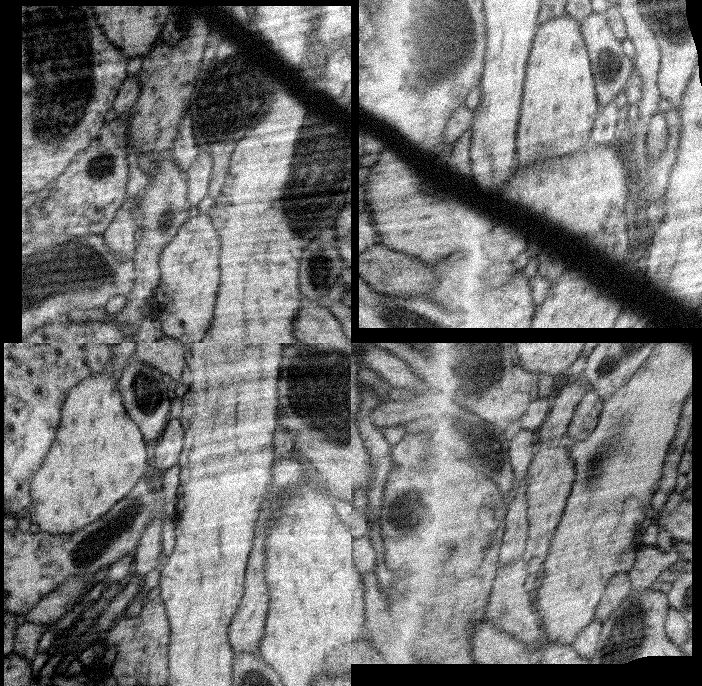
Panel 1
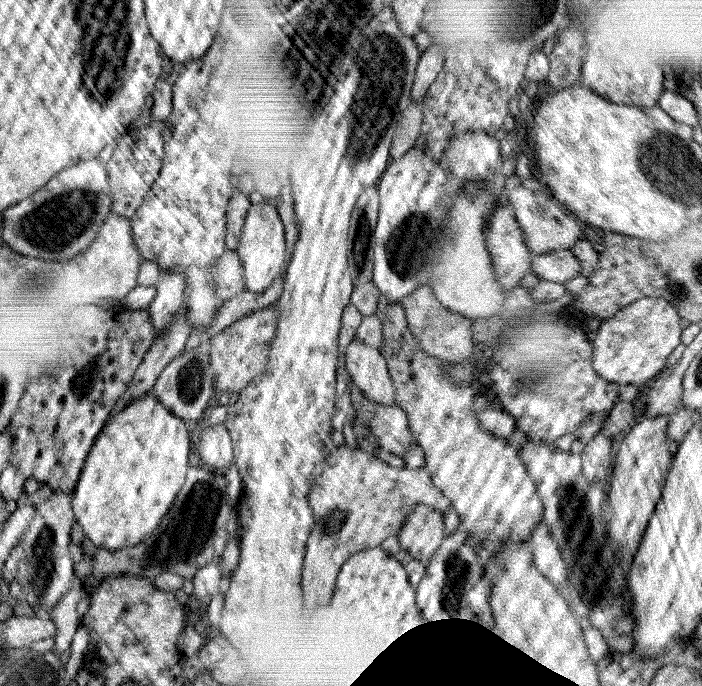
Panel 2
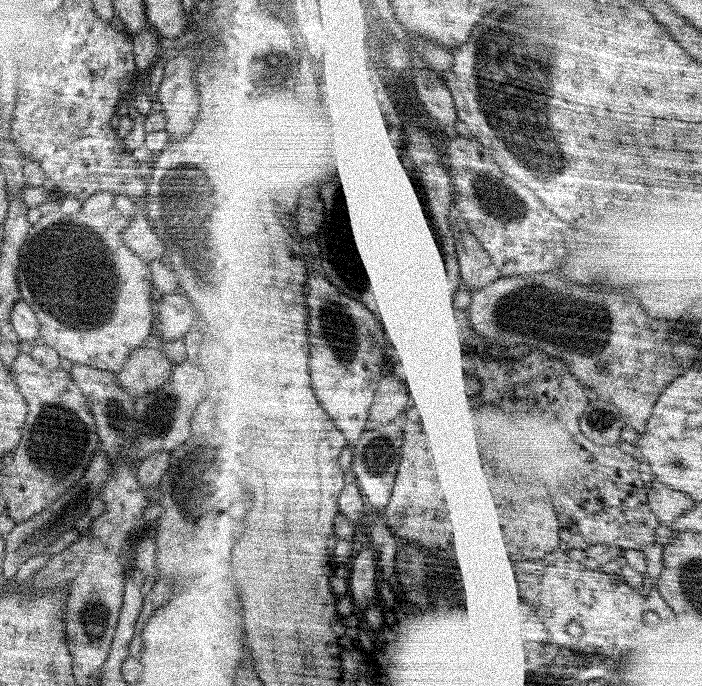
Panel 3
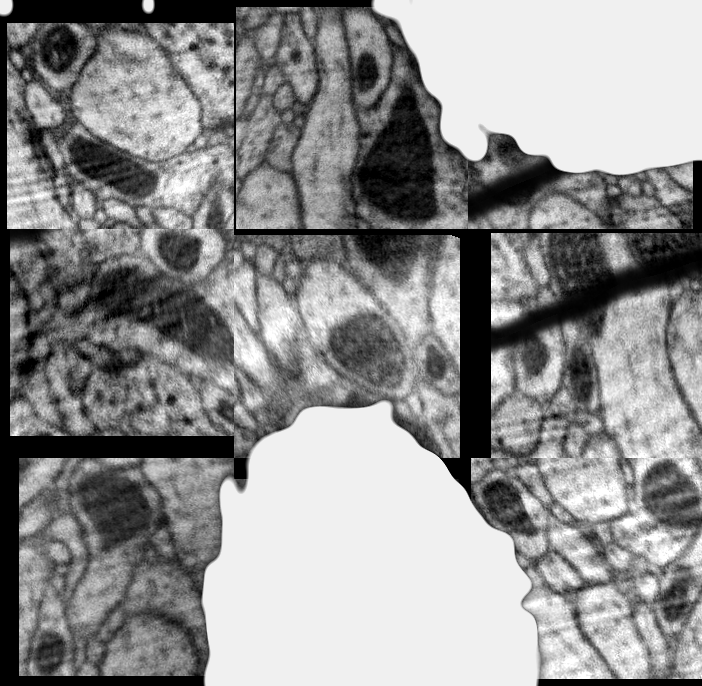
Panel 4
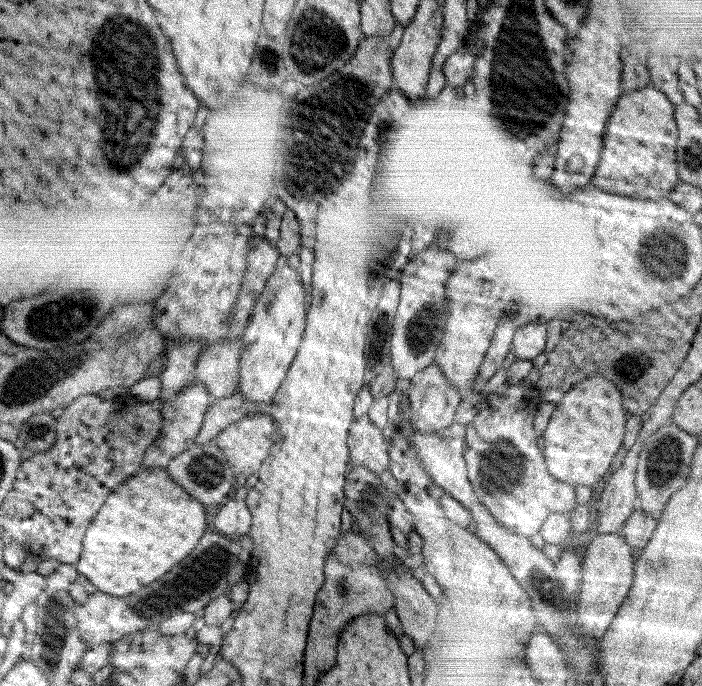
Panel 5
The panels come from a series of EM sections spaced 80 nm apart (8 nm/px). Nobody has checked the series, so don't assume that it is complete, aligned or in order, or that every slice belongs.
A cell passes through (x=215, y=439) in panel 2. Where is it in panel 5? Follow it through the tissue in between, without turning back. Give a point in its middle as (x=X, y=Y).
(x=232, y=522)

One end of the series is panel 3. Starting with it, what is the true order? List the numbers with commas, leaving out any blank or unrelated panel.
3, 1, 4, 5, 2

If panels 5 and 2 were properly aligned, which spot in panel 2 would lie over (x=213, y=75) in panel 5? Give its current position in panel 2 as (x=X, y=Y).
(x=182, y=23)

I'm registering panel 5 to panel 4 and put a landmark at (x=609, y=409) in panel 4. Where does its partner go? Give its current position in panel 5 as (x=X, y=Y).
(x=352, y=382)

